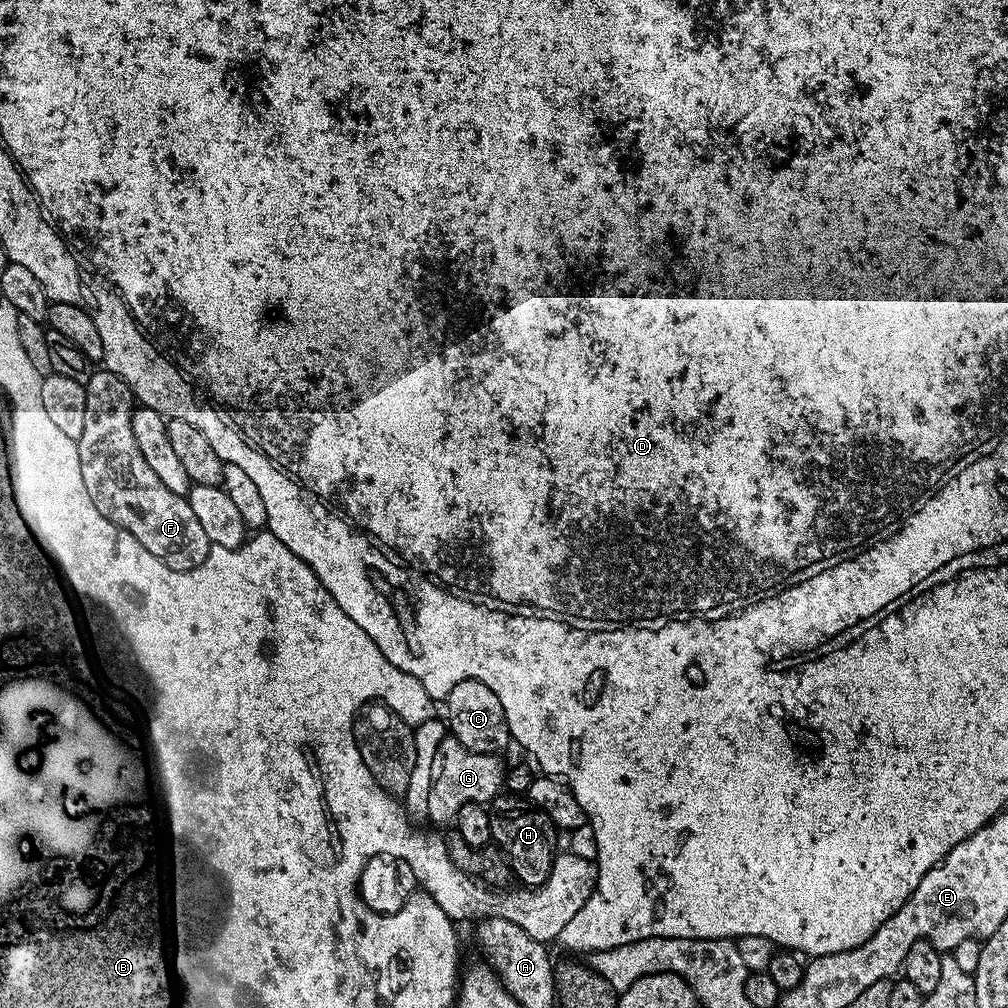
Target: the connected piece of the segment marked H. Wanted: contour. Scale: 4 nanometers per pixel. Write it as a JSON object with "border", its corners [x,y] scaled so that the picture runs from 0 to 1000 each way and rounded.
{"border":[[[493,789],[484,802],[488,837],[504,850],[509,870],[521,881],[534,881],[546,870],[548,855],[553,849],[554,822],[549,813],[527,794],[516,790]]]}

